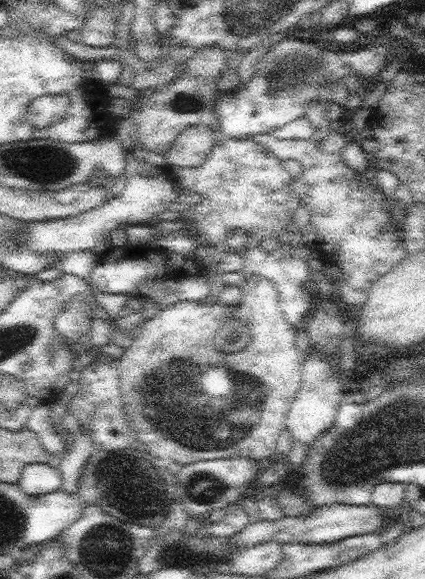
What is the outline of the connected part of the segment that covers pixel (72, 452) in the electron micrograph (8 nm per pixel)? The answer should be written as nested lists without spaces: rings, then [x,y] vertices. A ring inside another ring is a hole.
[[[79,430],[73,435],[74,442],[72,447],[66,451],[59,463],[62,474],[62,488],[70,495],[78,495],[78,483],[83,467],[88,459],[96,451],[92,436],[84,430]]]

